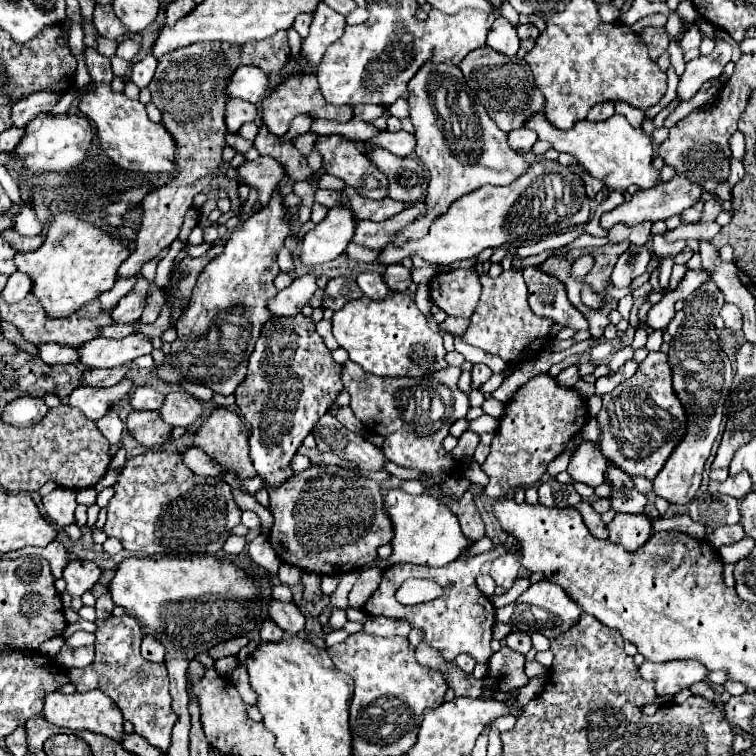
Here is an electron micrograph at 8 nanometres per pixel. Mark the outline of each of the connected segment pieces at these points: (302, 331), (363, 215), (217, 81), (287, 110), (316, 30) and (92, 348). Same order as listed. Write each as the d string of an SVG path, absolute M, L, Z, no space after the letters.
M298 313L294 317L270 317L264 323L264 329L256 341L256 349L248 361L248 375L234 391L234 397L242 417L250 423L250 457L258 475L264 477L266 487L280 485L280 481L286 481L292 475L292 469L288 469L292 455L298 451L304 437L312 433L316 421L330 411L338 393L344 389L340 375L342 365L332 359L330 349L316 333L314 321L310 317Z
M346 187L342 191L342 205L350 207L350 211L354 213L354 217L360 219L370 219L370 221L386 221L388 217L400 213L406 205L402 201L392 201L390 197L380 199L380 201L372 201L366 197L360 197L354 189Z
M286 31L272 35L270 39L246 45L228 45L228 43L196 43L190 47L176 49L158 59L156 77L148 85L152 93L152 103L162 113L162 125L176 137L180 157L178 175L168 185L148 193L144 197L144 217L142 227L130 257L118 267L118 279L134 277L140 273L142 265L154 257L178 237L182 219L192 207L192 197L198 193L210 193L220 189L220 163L222 163L222 149L226 145L226 87L232 79L232 73L240 65L260 65L268 75L280 73L288 59L288 39Z
M308 73L308 75L292 75L288 77L282 85L278 85L268 97L264 97L262 101L262 121L266 125L266 129L274 135L284 135L290 127L290 121L298 115L308 115L312 119L332 119L332 121L338 121L338 123L346 123L352 119L352 105L342 105L342 107L336 107L336 105L330 105L318 85L316 85L316 75Z
M320 1L310 25L310 35L302 41L302 57L312 71L318 69L326 47L344 33L344 27L344 15L338 15L324 1Z
M132 333L124 339L92 339L76 347L80 363L88 367L118 367L152 351L146 335Z

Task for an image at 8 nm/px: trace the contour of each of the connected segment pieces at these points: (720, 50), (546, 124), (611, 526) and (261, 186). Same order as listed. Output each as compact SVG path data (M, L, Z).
M714 39L714 43L716 43L716 49L712 55L698 57L698 59L692 59L690 63L686 63L686 71L680 77L680 85L678 85L678 97L682 101L690 99L700 89L702 83L706 83L714 77L720 77L724 65L730 61L732 45L722 39Z
M534 113L524 121L524 127L536 131L540 141L548 141L556 151L564 151L578 159L578 163L590 171L592 177L600 179L612 191L624 191L630 185L638 185L640 189L650 189L658 181L658 171L652 169L652 145L650 137L632 127L624 115L612 115L606 121L592 123L588 119L578 121L572 129L562 131L556 129L542 113Z
M616 513L608 523L608 541L622 545L624 549L638 549L652 535L652 521L646 515Z
M258 157L254 161L244 161L236 169L236 173L238 173L240 185L248 185L258 191L258 199L262 207L268 205L272 197L272 189L286 177L282 165L272 157Z

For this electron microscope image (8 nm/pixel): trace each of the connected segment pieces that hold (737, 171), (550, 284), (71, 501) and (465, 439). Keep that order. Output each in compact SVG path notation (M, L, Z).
M732 159L732 161L730 161L730 177L728 177L730 187L734 187L742 177L744 177L744 167L742 167L742 163L736 161L736 159Z
M536 267L524 269L524 279L528 283L528 303L532 313L552 319L554 323L570 329L588 329L588 321L582 313L568 301L564 285Z
M56 487L52 493L42 497L44 511L52 523L56 523L60 529L74 525L74 509L76 509L76 491L74 489L64 489Z
M464 431L462 437L458 439L458 447L456 447L454 451L450 451L450 455L456 457L456 459L462 459L462 457L474 455L474 449L476 449L478 441L480 441L480 437L478 437L476 433L472 433L472 431Z

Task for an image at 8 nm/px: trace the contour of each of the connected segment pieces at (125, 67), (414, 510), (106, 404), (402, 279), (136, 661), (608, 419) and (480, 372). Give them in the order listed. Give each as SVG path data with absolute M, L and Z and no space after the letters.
M116 55L110 58L110 60L114 75L129 81L132 70L131 66L133 66L133 63L131 61L126 61L122 58L119 58Z
M388 489L384 495L384 511L392 521L394 537L392 537L390 545L392 545L394 553L386 563L376 559L366 567L370 567L370 565L388 567L392 563L442 567L442 565L454 561L472 543L470 539L466 539L462 535L460 525L458 525L458 517L446 505L440 505L434 497L410 495L410 493L404 493L402 489Z
M122 379L118 385L108 389L96 389L96 387L76 387L68 395L68 405L80 409L88 419L102 417L110 407L116 405L116 401L126 399L132 391L132 381Z
M390 265L386 267L384 279L394 291L406 291L406 287L412 283L412 271L404 265Z
M108 617L108 621L96 621L96 625L98 629L94 641L94 663L82 669L70 669L70 683L74 683L76 691L80 693L90 689L104 691L118 705L124 719L134 725L134 731L166 753L170 745L170 731L176 723L176 713L170 709L172 699L168 693L166 665L142 659L140 643L144 635L134 617Z
M650 351L630 379L602 397L602 409L596 421L600 429L600 451L608 463L628 475L642 475L652 481L680 443L686 421L684 409L672 389L672 371L666 355L662 351Z
M476 363L470 373L472 373L472 387L474 389L478 389L482 383L486 383L492 377L490 367L488 365L482 365L482 363Z

